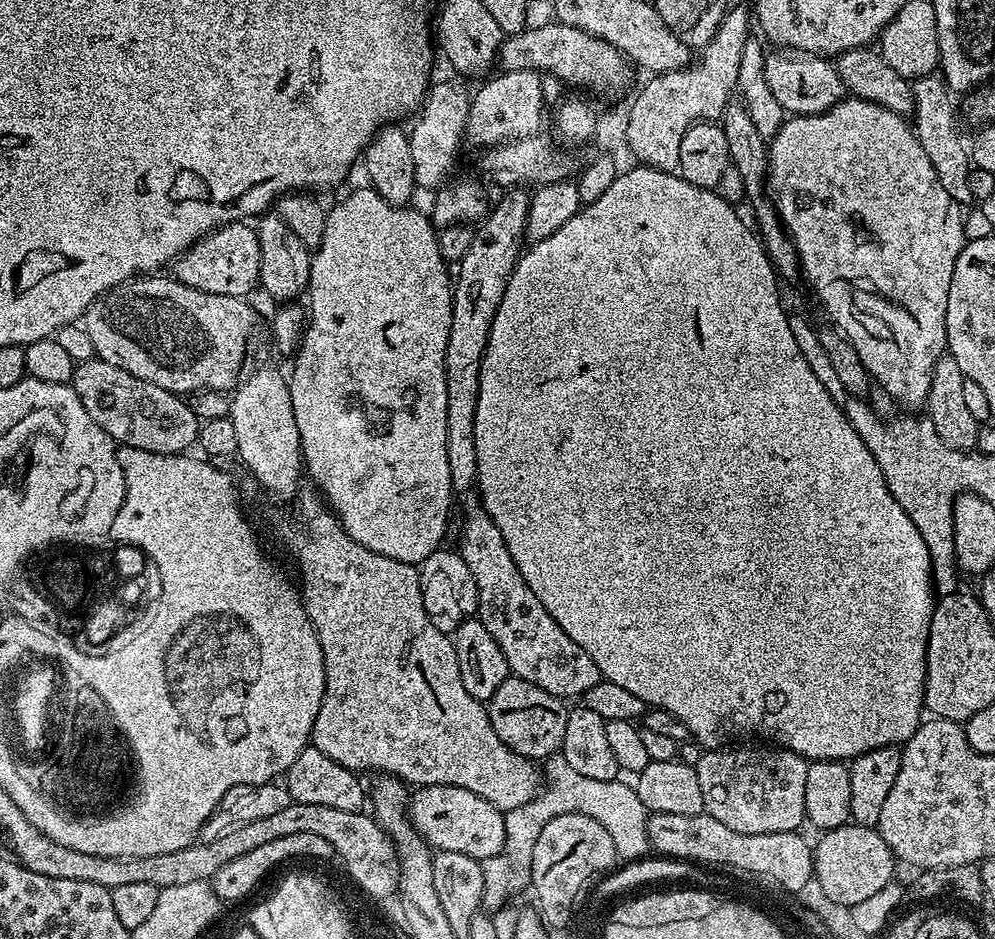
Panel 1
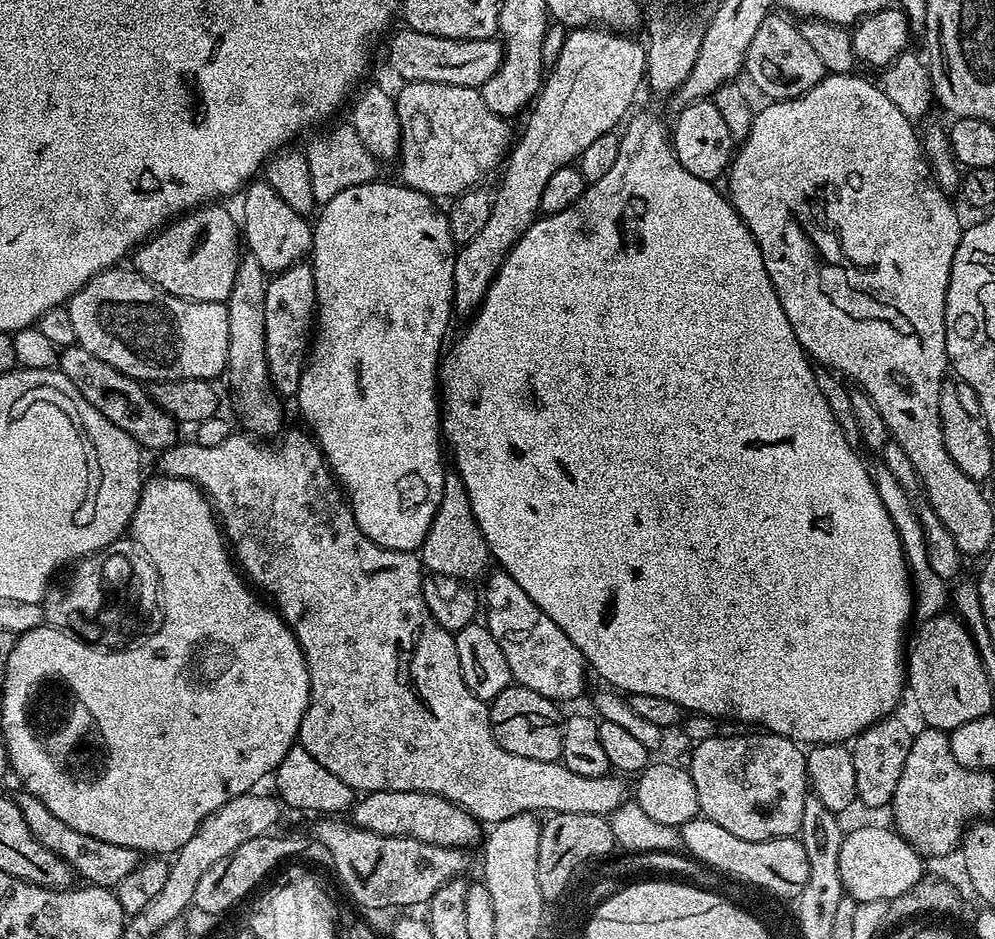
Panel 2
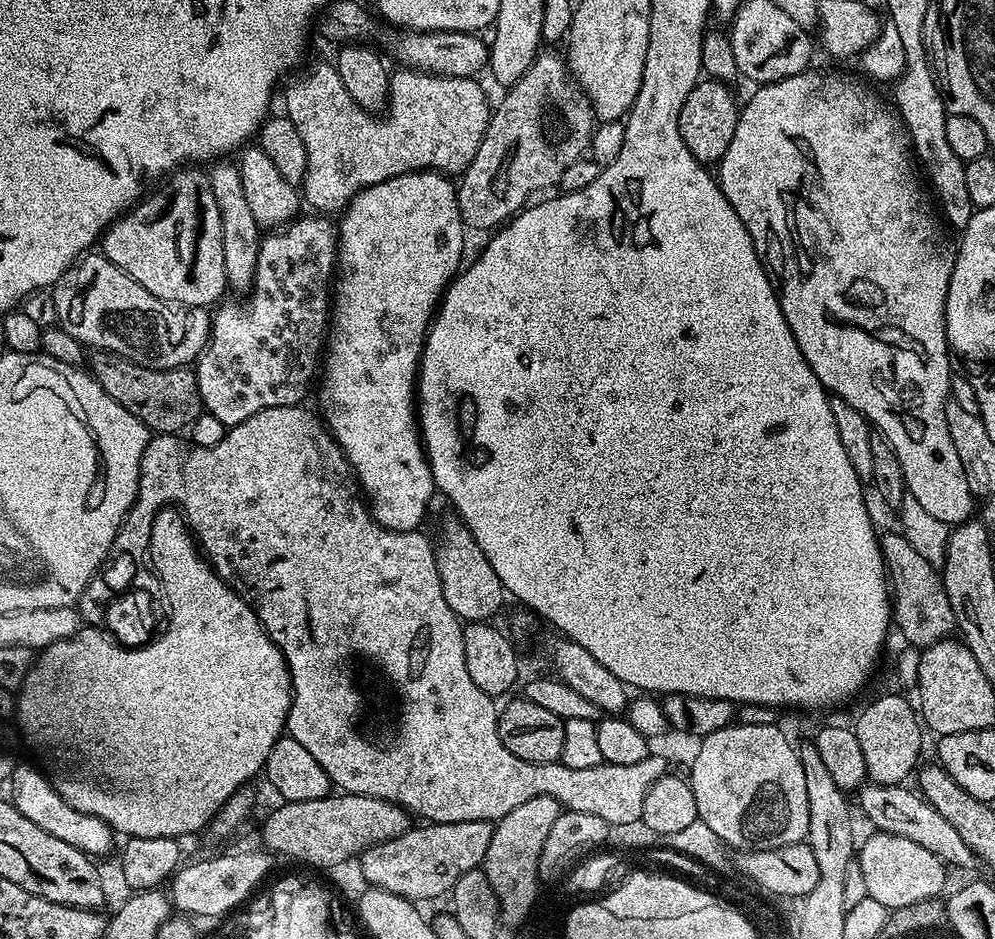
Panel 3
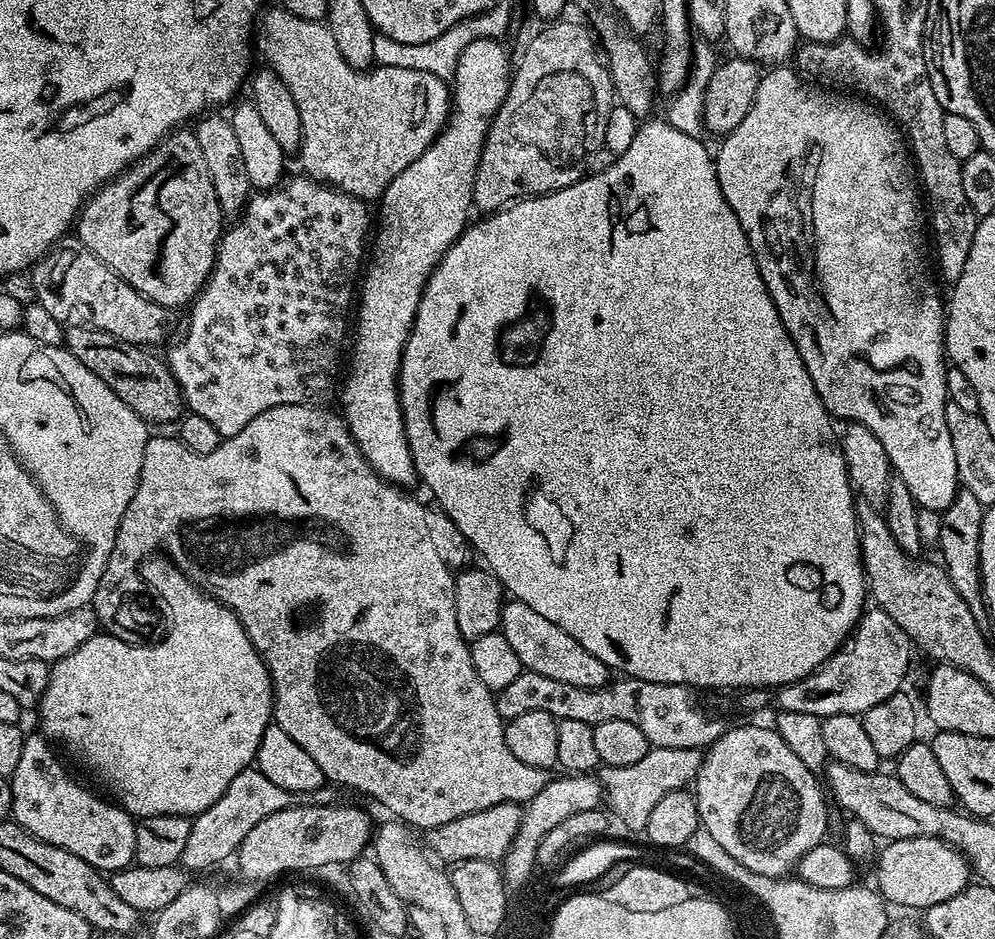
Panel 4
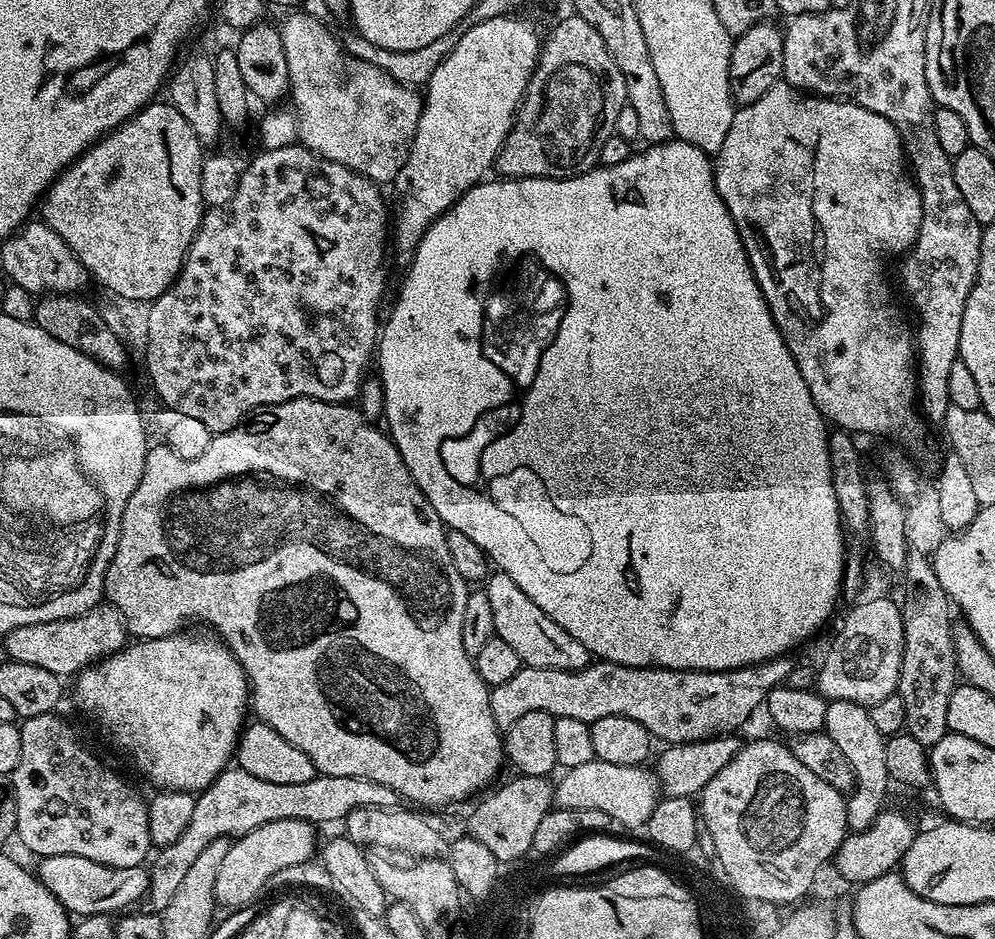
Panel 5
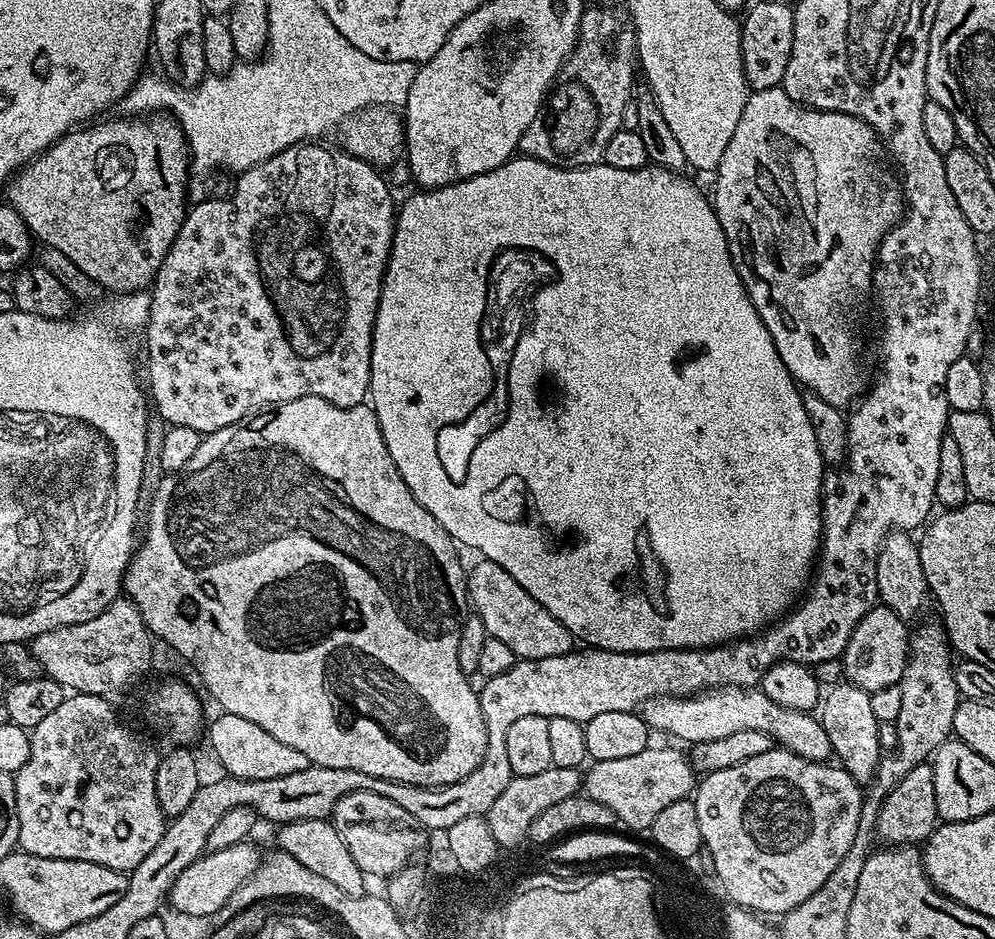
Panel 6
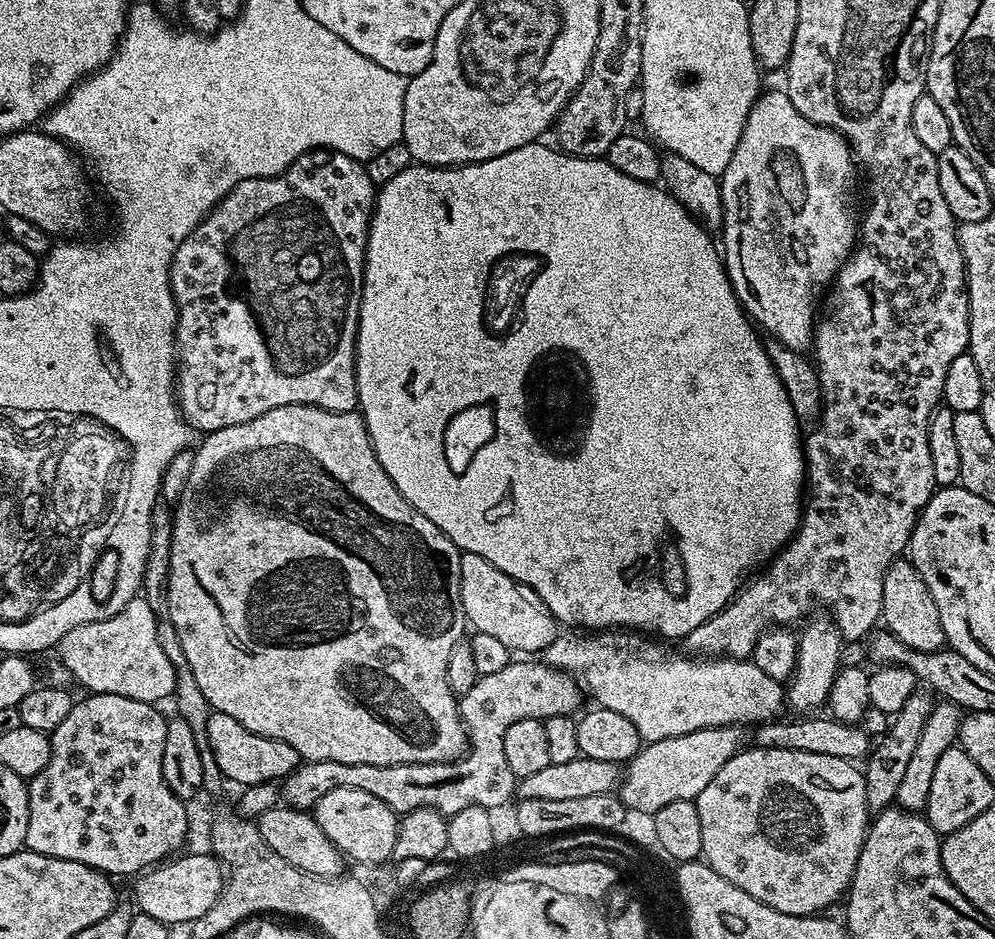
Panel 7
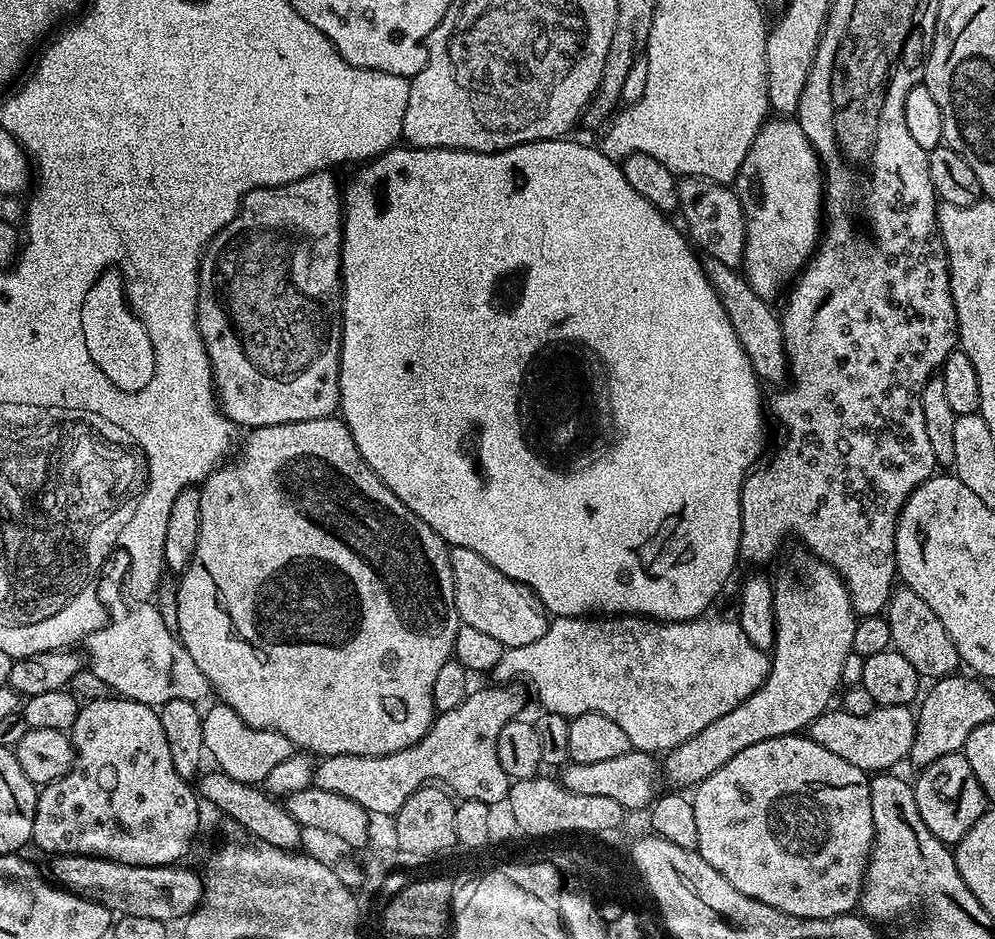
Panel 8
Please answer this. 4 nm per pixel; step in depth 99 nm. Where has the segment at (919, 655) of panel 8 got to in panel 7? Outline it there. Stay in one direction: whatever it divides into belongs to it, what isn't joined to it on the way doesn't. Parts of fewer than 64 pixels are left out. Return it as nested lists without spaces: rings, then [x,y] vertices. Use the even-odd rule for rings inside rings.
[[[897,558],[892,561],[890,570],[886,570],[886,583],[882,586],[882,624],[898,642],[910,646],[910,650],[939,652],[945,647],[938,606],[934,606],[934,598],[930,598],[930,590],[911,559]]]

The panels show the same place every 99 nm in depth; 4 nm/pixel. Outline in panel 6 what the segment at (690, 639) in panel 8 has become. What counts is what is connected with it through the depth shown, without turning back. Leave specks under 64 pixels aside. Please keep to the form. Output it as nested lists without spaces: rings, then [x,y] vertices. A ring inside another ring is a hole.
[[[759,687],[710,688],[694,696],[659,696],[642,705],[642,715],[649,729],[688,740],[689,745],[714,742],[714,738],[726,738],[741,730],[763,730],[779,747],[807,760],[824,762],[832,756],[830,738],[815,715],[779,705]]]

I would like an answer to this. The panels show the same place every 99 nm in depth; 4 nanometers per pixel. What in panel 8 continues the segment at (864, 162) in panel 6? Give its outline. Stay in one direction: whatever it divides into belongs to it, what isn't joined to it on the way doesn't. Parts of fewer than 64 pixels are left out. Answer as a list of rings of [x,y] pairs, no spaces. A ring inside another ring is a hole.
[[[795,119],[765,120],[738,170],[734,191],[744,211],[746,226],[742,275],[754,293],[773,298],[779,294],[780,287],[784,283],[787,285],[811,260],[822,235],[822,165],[806,134],[802,134],[802,126]]]

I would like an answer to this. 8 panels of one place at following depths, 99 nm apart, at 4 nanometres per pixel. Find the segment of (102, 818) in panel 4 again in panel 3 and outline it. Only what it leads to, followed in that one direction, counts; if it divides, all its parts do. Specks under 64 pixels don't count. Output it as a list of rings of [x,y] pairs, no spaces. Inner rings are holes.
[[[24,762],[17,763],[10,777],[11,784],[10,802],[16,807],[18,814],[30,818],[30,822],[34,822],[34,826],[38,826],[40,831],[58,838],[62,844],[69,844],[82,850],[85,856],[99,858],[111,850],[112,839],[114,839],[112,827],[102,822],[100,818],[74,810],[74,806],[66,803],[56,792],[55,783],[49,777],[47,780],[34,765],[24,764]]]

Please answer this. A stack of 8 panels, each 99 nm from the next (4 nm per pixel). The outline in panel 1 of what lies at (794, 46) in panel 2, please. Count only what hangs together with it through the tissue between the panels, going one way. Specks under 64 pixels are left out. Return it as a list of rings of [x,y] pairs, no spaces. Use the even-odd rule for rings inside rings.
[[[772,50],[767,53],[764,57],[764,69],[766,70],[766,86],[770,86],[770,94],[774,94],[774,98],[778,98],[778,106],[784,108],[785,113],[791,114],[792,116],[813,116],[814,114],[822,114],[826,110],[830,110],[838,101],[845,99],[846,89],[842,78],[836,72],[835,63],[831,59],[823,58],[820,56],[809,56],[807,54],[793,54],[788,50]]]

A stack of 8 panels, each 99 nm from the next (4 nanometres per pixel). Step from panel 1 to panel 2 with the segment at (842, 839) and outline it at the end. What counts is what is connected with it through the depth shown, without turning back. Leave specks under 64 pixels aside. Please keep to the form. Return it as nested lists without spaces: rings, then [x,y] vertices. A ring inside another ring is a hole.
[[[856,828],[852,833],[849,831],[842,842],[838,857],[841,886],[858,905],[898,898],[926,875],[920,853],[915,852],[899,832],[888,828]]]

